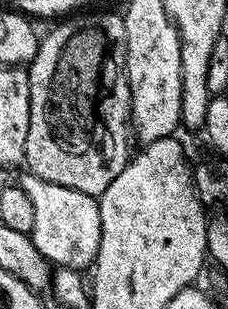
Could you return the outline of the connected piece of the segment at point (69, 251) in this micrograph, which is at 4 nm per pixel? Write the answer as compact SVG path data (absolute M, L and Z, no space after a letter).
M63 188L37 189L33 197L36 222L29 232L36 250L55 269L67 269L83 278L89 277L97 264L101 238L101 206L92 196Z

